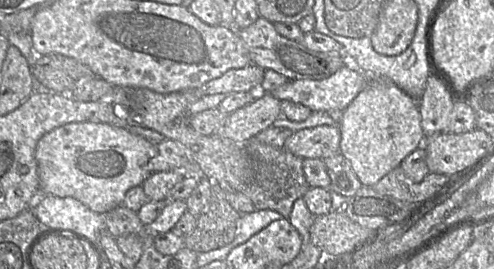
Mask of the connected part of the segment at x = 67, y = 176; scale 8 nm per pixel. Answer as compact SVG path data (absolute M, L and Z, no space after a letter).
M71 122L43 135L35 148L39 197L73 197L92 211L106 214L123 204L126 192L151 174L149 160L155 146L127 129L101 122Z

